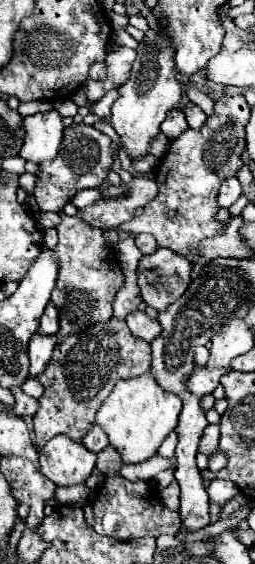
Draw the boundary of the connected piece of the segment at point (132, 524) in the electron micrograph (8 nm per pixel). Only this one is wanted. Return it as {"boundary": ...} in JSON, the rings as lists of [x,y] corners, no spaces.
{"boundary":[[[108,446],[102,452],[98,452],[96,468],[100,472],[104,472],[104,484],[92,502],[94,516],[96,516],[94,530],[102,536],[109,536],[116,540],[134,540],[134,538],[142,538],[142,536],[158,538],[162,534],[176,536],[178,528],[180,528],[180,514],[168,510],[160,502],[160,498],[150,482],[144,482],[144,480],[130,482],[130,480],[122,478],[118,474],[118,470],[122,466],[124,466],[124,462],[118,456],[116,448]]]}

